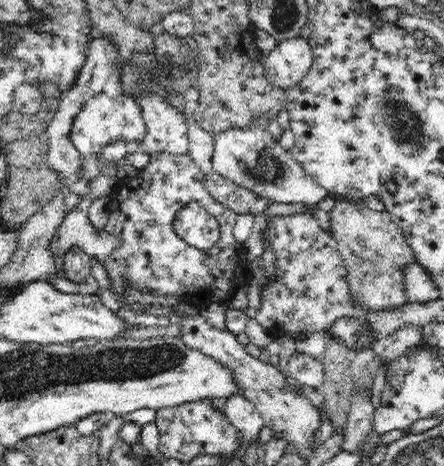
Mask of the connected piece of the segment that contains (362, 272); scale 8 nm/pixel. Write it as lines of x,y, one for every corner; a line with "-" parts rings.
337,199
330,214
333,237
347,268
354,306
363,312
390,312
408,304
400,269
410,262
417,262
407,244
406,234
395,224
387,210
375,211
360,200

